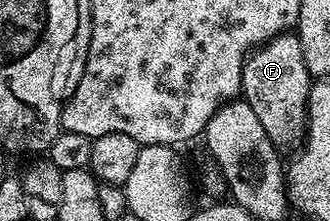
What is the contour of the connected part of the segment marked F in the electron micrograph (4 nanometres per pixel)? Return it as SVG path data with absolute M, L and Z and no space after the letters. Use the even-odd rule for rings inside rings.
M287 33L269 39L262 46L254 48L242 65L241 98L252 105L252 113L264 125L264 133L275 147L293 148L303 142L306 133L306 102L310 99L312 76L304 61L304 49L297 34Z

